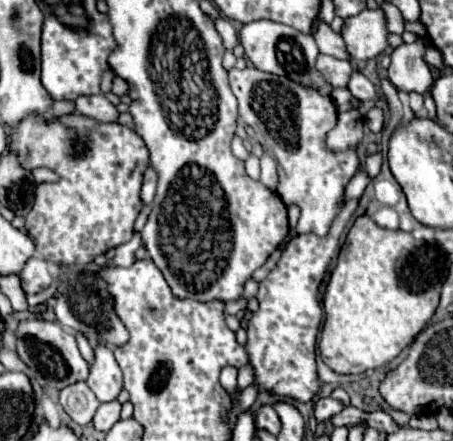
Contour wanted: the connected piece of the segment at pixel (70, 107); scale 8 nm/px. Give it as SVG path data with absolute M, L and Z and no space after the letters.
M56 102L56 106L52 108L52 112L50 112L50 122L52 120L58 120L62 114L72 114L76 108L74 108L74 104L72 102Z

